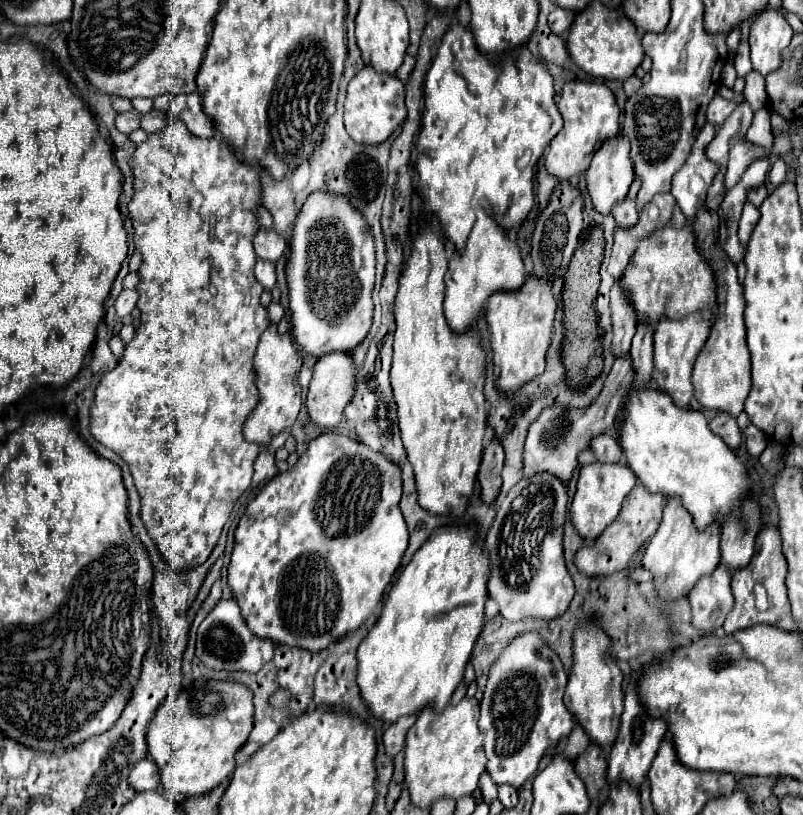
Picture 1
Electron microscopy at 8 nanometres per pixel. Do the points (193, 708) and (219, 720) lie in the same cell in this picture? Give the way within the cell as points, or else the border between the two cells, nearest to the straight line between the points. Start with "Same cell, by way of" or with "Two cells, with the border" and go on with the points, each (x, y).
Same cell, by way of (220, 715)

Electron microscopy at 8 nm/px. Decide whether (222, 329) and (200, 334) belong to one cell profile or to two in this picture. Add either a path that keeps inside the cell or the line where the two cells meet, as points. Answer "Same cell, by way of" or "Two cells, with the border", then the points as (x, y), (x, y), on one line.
Same cell, by way of (211, 330)

